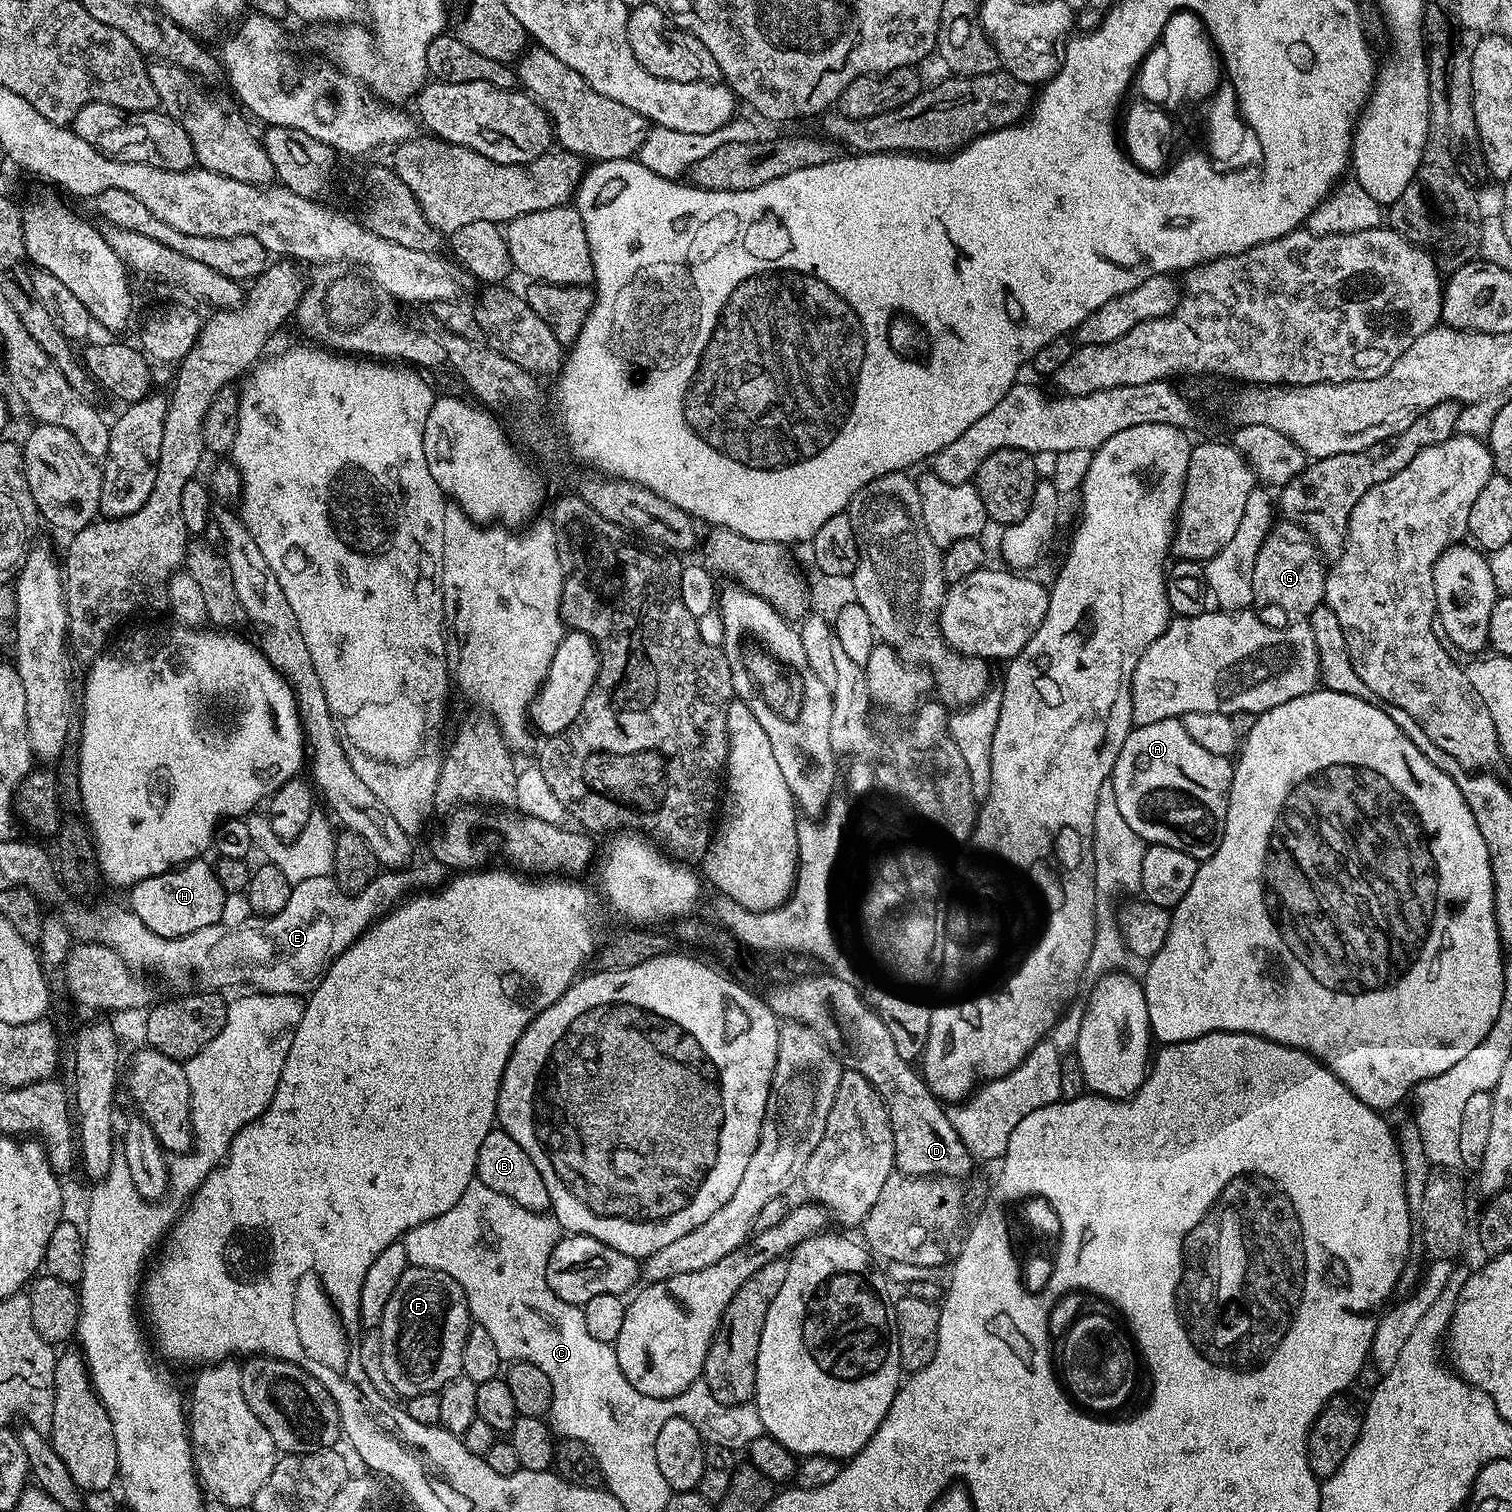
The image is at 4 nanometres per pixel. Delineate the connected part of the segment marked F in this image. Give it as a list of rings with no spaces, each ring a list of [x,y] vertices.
[[[409,1266],[402,1274],[402,1278],[398,1279],[398,1284],[386,1303],[385,1313],[382,1314],[378,1327],[381,1338],[382,1367],[395,1395],[407,1398],[414,1394],[438,1393],[444,1383],[459,1375],[462,1368],[462,1350],[466,1344],[469,1327],[468,1299],[462,1286],[458,1286],[458,1282],[450,1278],[450,1274]]]

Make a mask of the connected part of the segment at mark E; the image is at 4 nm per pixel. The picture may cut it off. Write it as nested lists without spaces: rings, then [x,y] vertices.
[[[428,858],[425,864],[417,868],[405,867],[403,870],[380,870],[376,877],[361,892],[344,892],[331,875],[318,878],[306,878],[292,885],[290,902],[278,910],[273,916],[249,915],[249,920],[240,920],[237,924],[221,922],[214,926],[202,926],[202,930],[194,930],[194,934],[180,936],[177,940],[162,938],[154,934],[146,926],[142,926],[142,918],[127,907],[115,908],[112,904],[100,904],[97,908],[83,908],[80,904],[72,904],[62,914],[62,920],[68,931],[80,942],[104,944],[121,956],[128,967],[143,970],[145,973],[156,971],[168,980],[197,980],[204,990],[225,990],[231,984],[240,984],[245,980],[257,993],[270,995],[296,995],[303,997],[311,994],[324,977],[335,960],[350,947],[368,927],[381,920],[391,912],[401,900],[417,890],[436,890],[445,883],[446,869],[442,862]]]

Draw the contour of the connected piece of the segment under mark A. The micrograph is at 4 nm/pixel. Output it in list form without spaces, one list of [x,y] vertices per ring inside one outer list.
[[[1177,718],[1133,727],[1132,732],[1126,738],[1126,742],[1122,742],[1122,750],[1118,754],[1118,762],[1114,762],[1114,770],[1112,771],[1110,782],[1114,786],[1114,798],[1118,798],[1118,810],[1122,810],[1122,818],[1126,818],[1126,822],[1134,830],[1134,834],[1141,836],[1148,844],[1174,846],[1174,850],[1182,850],[1199,862],[1201,860],[1209,860],[1214,854],[1214,850],[1218,850],[1218,846],[1224,837],[1228,795],[1232,789],[1233,767],[1233,761],[1229,757],[1210,754],[1210,750],[1205,750],[1203,746],[1198,746],[1198,742],[1194,742],[1194,738],[1190,738],[1190,734],[1186,734],[1186,726],[1183,719]]]

